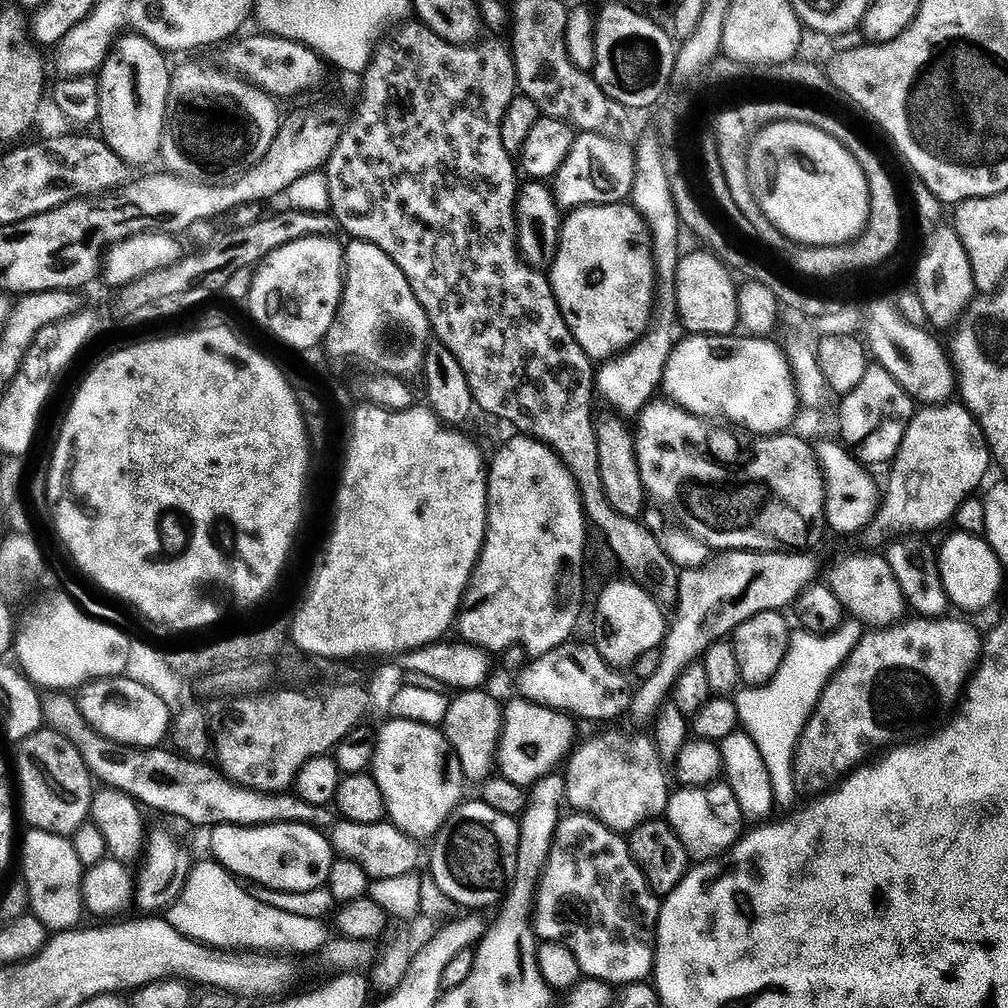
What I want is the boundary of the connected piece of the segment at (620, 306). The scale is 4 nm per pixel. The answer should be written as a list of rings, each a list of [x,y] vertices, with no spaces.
[[[628,202],[594,205],[569,211],[560,229],[560,248],[556,251],[556,261],[552,263],[550,269],[550,279],[552,281],[552,289],[556,295],[556,301],[564,315],[566,326],[570,330],[570,334],[574,334],[578,346],[582,346],[582,350],[586,350],[586,354],[591,356],[593,361],[608,361],[639,340],[644,332],[648,330],[651,322],[652,305],[656,300],[656,268],[652,259],[652,234],[648,225],[646,225],[639,212]]]

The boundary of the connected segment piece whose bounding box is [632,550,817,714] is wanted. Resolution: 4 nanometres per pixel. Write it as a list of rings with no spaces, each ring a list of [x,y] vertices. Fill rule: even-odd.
[[[728,550],[724,556],[713,559],[711,563],[701,568],[686,568],[679,573],[680,585],[676,588],[676,617],[670,620],[668,635],[665,636],[662,647],[659,649],[660,665],[649,680],[643,681],[635,689],[632,697],[632,707],[638,713],[659,713],[666,701],[673,695],[676,679],[679,678],[700,657],[703,657],[708,648],[716,641],[721,641],[729,634],[735,633],[740,625],[763,612],[778,612],[795,605],[796,599],[817,579],[816,560],[808,554],[797,554],[795,551],[781,550],[779,552],[741,552]]]

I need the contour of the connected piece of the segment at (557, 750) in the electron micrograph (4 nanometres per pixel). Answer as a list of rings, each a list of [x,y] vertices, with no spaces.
[[[516,698],[512,705],[503,709],[504,729],[500,731],[500,747],[496,750],[499,775],[514,782],[520,788],[531,789],[542,777],[549,775],[556,763],[563,761],[573,751],[573,717],[532,704],[529,700]]]

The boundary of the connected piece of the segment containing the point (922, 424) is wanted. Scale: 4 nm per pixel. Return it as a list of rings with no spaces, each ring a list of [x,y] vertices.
[[[943,402],[924,406],[908,423],[902,446],[896,459],[891,461],[892,473],[888,476],[888,496],[883,497],[882,511],[876,516],[874,528],[888,532],[891,528],[917,528],[917,533],[928,534],[931,528],[940,528],[956,515],[958,506],[977,491],[976,487],[988,476],[988,467],[993,467],[994,457],[984,431],[976,423],[971,412],[960,402]]]

